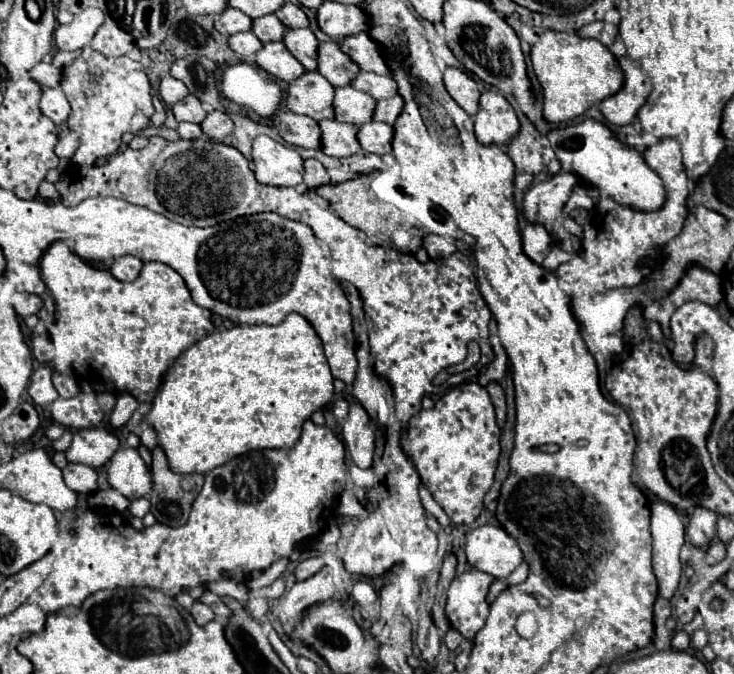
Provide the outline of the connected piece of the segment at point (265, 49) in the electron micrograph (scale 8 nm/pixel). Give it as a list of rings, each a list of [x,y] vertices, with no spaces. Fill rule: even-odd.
[[[266,42],[256,54],[256,64],[284,82],[290,82],[304,72],[302,64],[286,50],[282,42]]]

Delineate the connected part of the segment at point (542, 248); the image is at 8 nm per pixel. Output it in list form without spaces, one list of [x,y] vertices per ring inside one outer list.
[[[526,224],[522,228],[522,248],[524,248],[526,256],[536,264],[544,262],[548,250],[552,246],[552,240],[554,238],[540,224]]]

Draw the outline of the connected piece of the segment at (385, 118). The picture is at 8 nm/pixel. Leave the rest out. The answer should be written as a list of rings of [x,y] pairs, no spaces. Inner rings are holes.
[[[392,96],[392,98],[376,102],[372,118],[374,120],[382,120],[386,124],[394,124],[396,116],[400,114],[400,110],[402,110],[402,98],[400,96]]]

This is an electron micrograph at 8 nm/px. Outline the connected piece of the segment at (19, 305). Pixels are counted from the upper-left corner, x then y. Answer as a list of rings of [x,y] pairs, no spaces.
[[[16,292],[12,296],[12,306],[16,310],[16,316],[26,318],[30,314],[38,314],[42,308],[42,298],[36,294],[26,294],[26,292]]]

